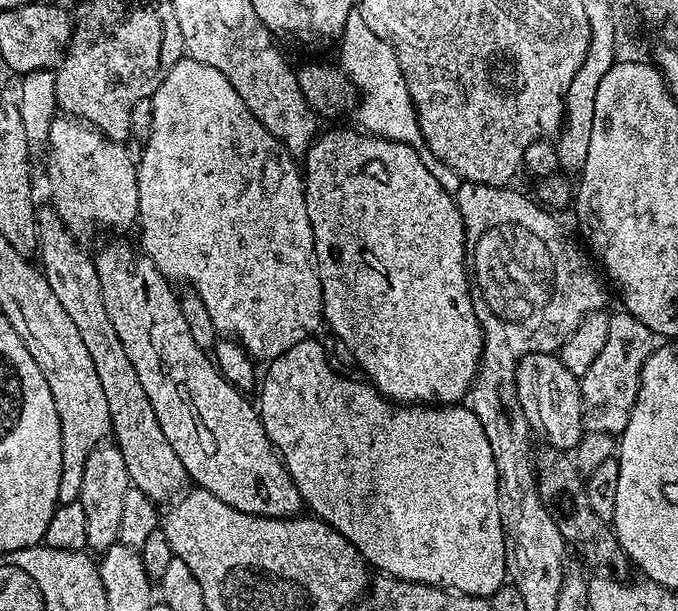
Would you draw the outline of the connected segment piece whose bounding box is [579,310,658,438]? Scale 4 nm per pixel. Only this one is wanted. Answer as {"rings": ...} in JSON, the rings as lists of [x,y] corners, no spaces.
{"rings":[[[617,310],[616,313],[613,311],[609,315],[606,346],[602,346],[602,354],[594,358],[590,370],[579,377],[585,433],[601,432],[616,438],[626,430],[634,402],[638,398],[642,366],[646,366],[646,358],[650,358],[657,347],[656,333],[642,326],[638,318],[623,310]]]}

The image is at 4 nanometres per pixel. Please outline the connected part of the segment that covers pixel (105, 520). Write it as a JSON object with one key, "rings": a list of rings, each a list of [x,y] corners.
{"rings":[[[101,442],[86,460],[86,471],[82,474],[82,490],[79,502],[86,512],[87,547],[93,553],[103,554],[120,539],[122,514],[128,500],[130,477],[126,470],[126,458],[112,442]]]}

